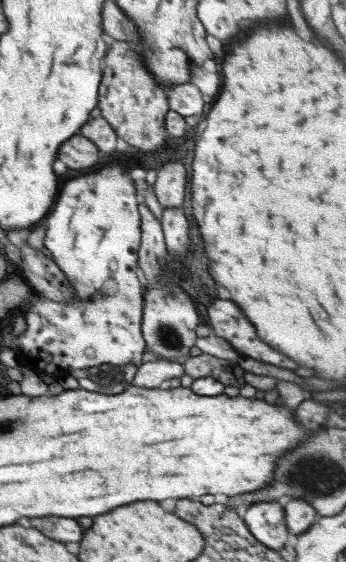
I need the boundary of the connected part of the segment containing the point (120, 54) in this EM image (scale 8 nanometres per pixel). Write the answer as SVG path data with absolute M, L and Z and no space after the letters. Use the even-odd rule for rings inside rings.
M124 41L112 43L112 48L104 57L105 72L99 89L98 107L100 115L114 129L119 139L123 139L138 152L154 153L166 147L165 115L169 110L169 101L164 89L157 85L146 69L140 50Z

